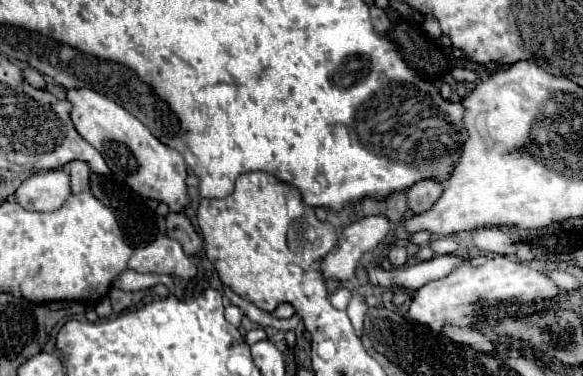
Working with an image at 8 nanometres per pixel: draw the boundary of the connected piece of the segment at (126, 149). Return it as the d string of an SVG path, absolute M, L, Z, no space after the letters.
M88 87L68 89L66 99L70 101L70 119L76 131L106 159L112 173L128 183L138 195L162 201L170 211L180 211L188 205L186 193L186 163L182 155L164 143L160 143L132 113L114 103L102 93Z

